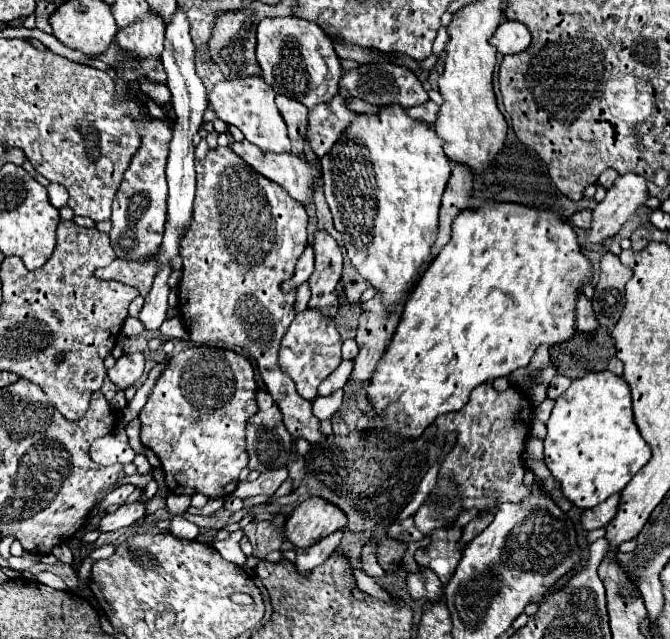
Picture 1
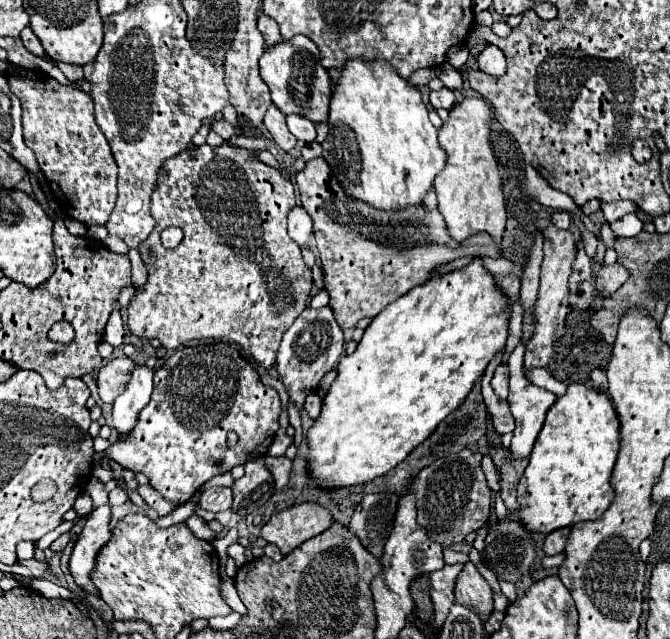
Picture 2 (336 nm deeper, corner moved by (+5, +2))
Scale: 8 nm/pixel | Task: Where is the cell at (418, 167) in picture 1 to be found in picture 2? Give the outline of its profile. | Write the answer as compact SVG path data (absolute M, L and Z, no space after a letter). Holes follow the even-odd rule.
M350 59L344 63L340 79L334 83L330 99L330 133L324 147L324 159L342 183L348 195L370 203L372 207L394 211L422 203L426 191L434 185L436 175L446 165L446 153L438 145L438 131L428 119L418 87L396 75L394 67L380 59Z

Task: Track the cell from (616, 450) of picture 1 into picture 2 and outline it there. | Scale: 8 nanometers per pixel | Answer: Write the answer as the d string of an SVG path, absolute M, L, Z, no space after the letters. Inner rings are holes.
M572 383L564 397L550 407L544 427L530 453L530 463L518 483L518 519L530 533L552 533L562 527L572 527L582 521L598 519L612 503L614 489L610 487L610 475L618 455L620 423L608 395L602 391L586 389L580 383Z

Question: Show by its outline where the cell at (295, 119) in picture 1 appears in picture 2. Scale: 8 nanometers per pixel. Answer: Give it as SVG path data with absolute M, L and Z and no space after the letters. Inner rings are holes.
M272 105L272 107L268 109L268 113L266 113L266 117L264 117L264 125L266 125L266 129L270 131L270 135L274 137L276 145L280 145L284 151L294 149L296 139L294 139L294 135L288 131L288 127L286 127L286 115L282 115L282 111L278 111L278 107Z

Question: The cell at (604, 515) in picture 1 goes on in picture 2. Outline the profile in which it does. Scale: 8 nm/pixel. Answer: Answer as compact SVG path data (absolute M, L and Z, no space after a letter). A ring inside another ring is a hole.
M562 527L562 529L554 531L554 533L550 533L550 535L544 539L544 545L542 545L544 553L546 553L546 555L558 555L558 553L562 553L562 551L564 551L564 545L566 545L568 531L570 531L570 527Z

